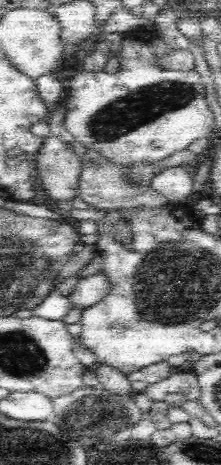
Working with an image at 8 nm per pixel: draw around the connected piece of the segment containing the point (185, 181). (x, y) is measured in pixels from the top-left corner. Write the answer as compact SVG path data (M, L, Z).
M184 166L165 168L152 180L154 190L162 193L166 202L185 209L185 199L193 193L193 174L189 173Z

